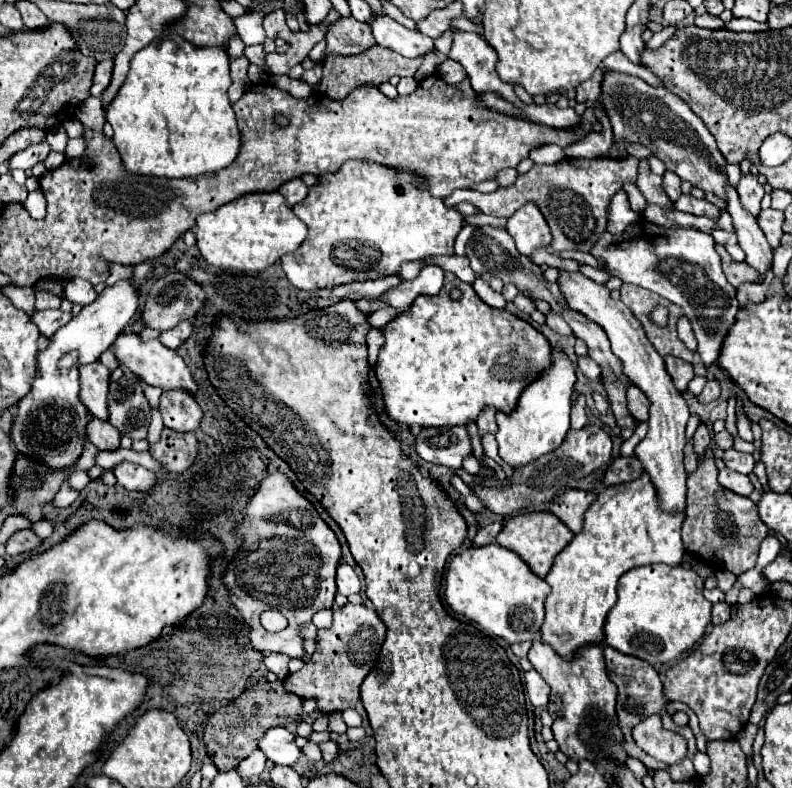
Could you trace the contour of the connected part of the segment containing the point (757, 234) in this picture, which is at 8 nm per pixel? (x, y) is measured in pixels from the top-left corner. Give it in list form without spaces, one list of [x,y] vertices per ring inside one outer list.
[[[728,186],[726,192],[728,192],[726,210],[732,216],[732,222],[734,222],[734,228],[736,228],[736,236],[738,236],[738,244],[746,252],[746,262],[764,278],[766,272],[772,270],[774,250],[766,242],[766,236],[760,230],[756,218],[742,208],[736,188]]]

